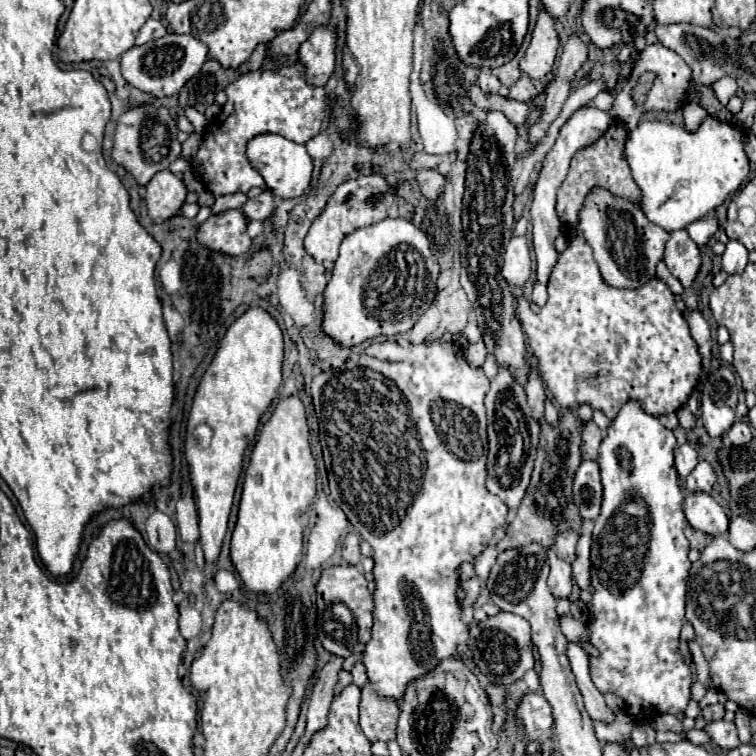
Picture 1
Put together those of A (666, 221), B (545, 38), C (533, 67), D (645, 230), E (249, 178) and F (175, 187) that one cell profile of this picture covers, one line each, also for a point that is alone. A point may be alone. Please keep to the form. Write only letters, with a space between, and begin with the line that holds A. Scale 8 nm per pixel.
A
B C
D
E
F

